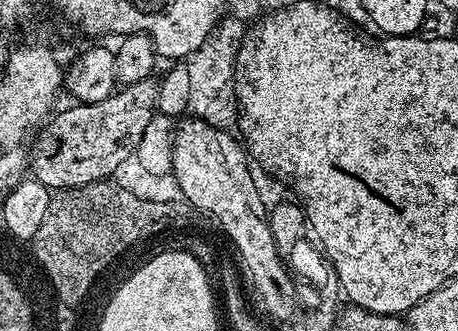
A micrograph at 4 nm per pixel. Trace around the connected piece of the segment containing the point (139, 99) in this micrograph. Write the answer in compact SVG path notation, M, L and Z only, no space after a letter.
M151 78L119 87L108 98L104 98L104 102L71 103L71 108L64 109L62 113L59 111L33 137L28 165L33 179L38 180L44 187L51 190L61 190L64 188L79 188L97 180L113 177L113 172L129 156L131 159L137 153L140 137L144 135L148 122L152 122L152 118L156 115L157 102L158 80Z

